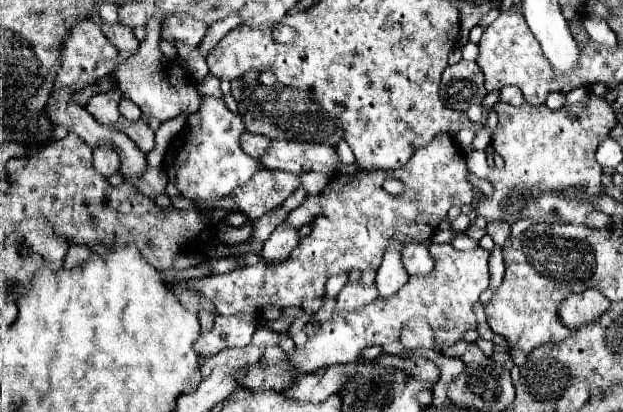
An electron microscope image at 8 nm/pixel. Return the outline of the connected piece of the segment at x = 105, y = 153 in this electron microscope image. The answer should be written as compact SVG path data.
M99 146L93 152L93 166L99 174L103 176L111 176L115 172L119 172L119 154L111 148L111 146Z

